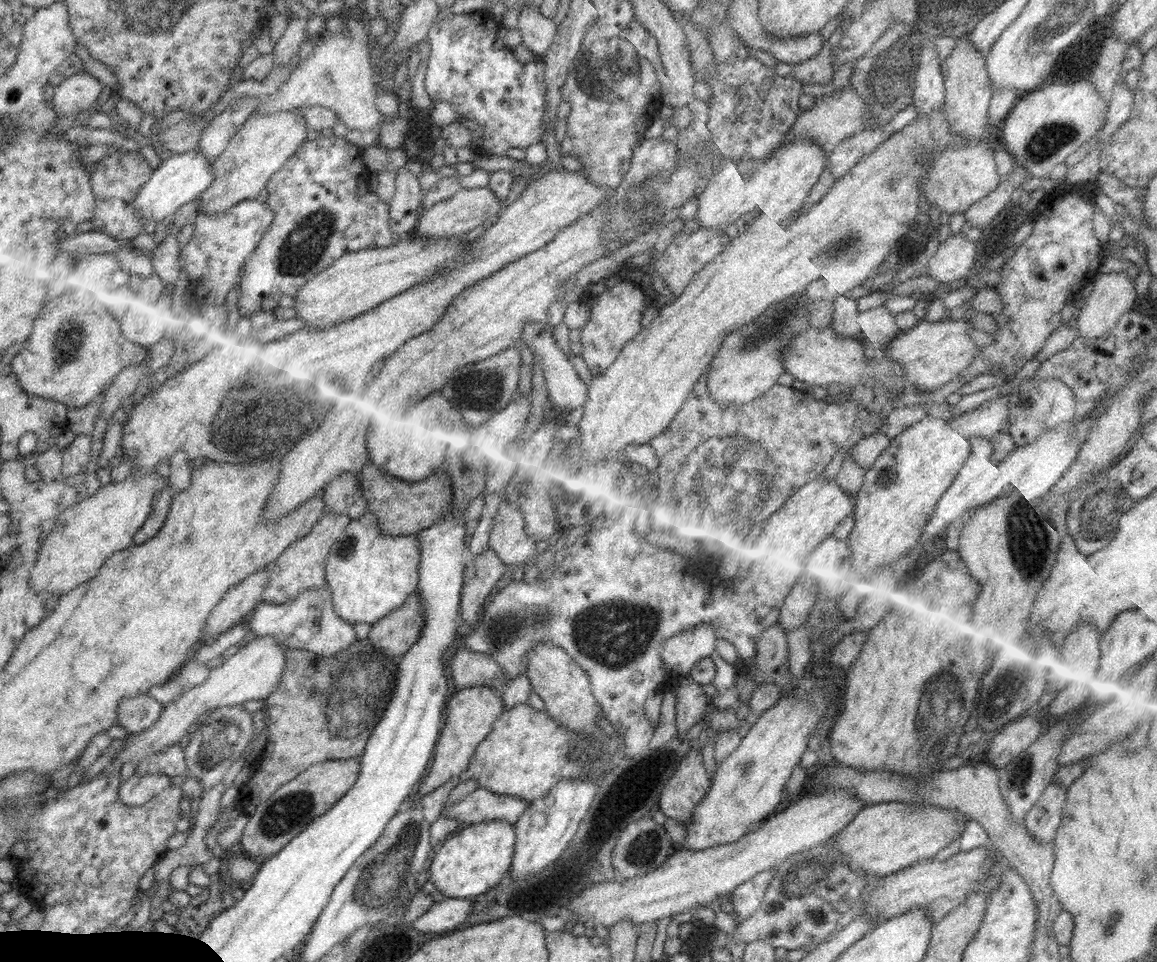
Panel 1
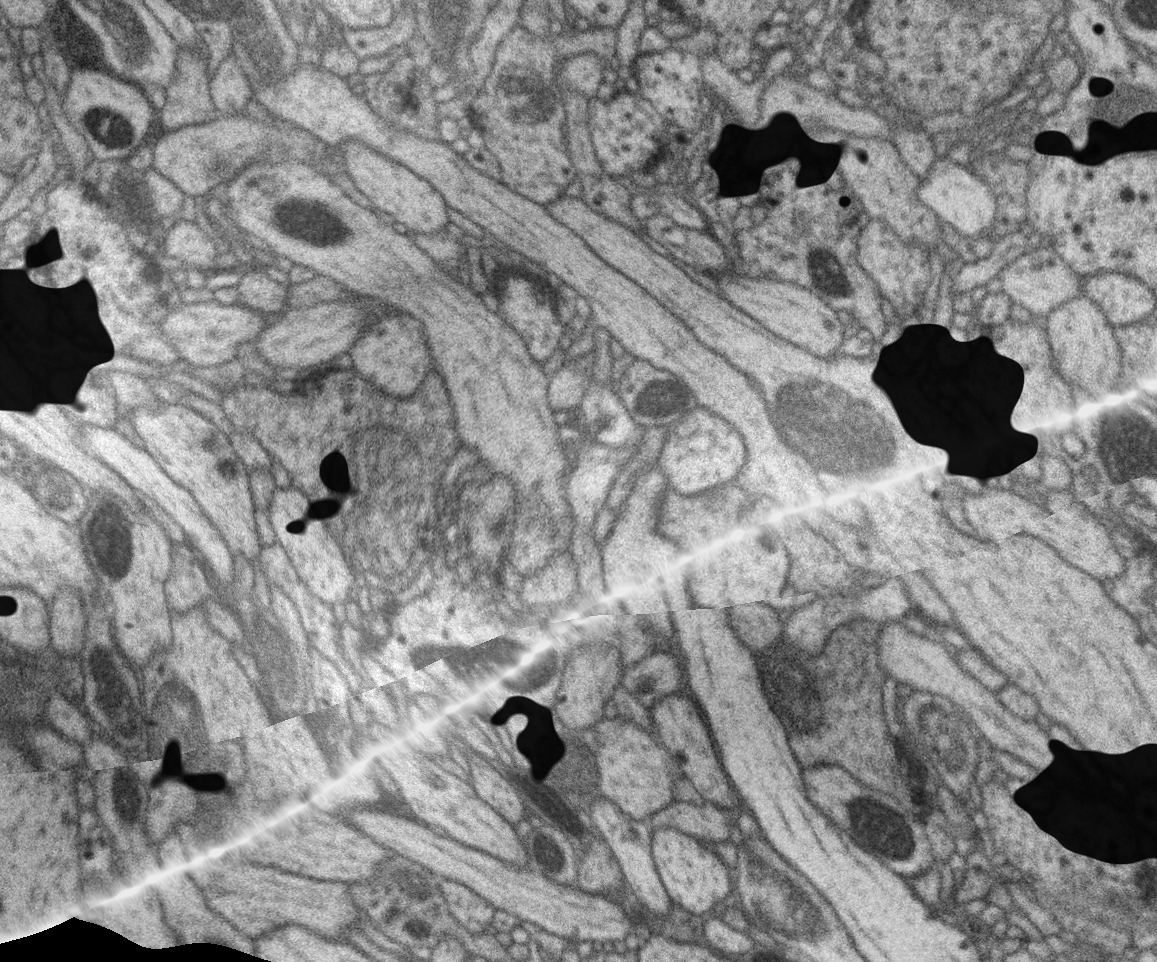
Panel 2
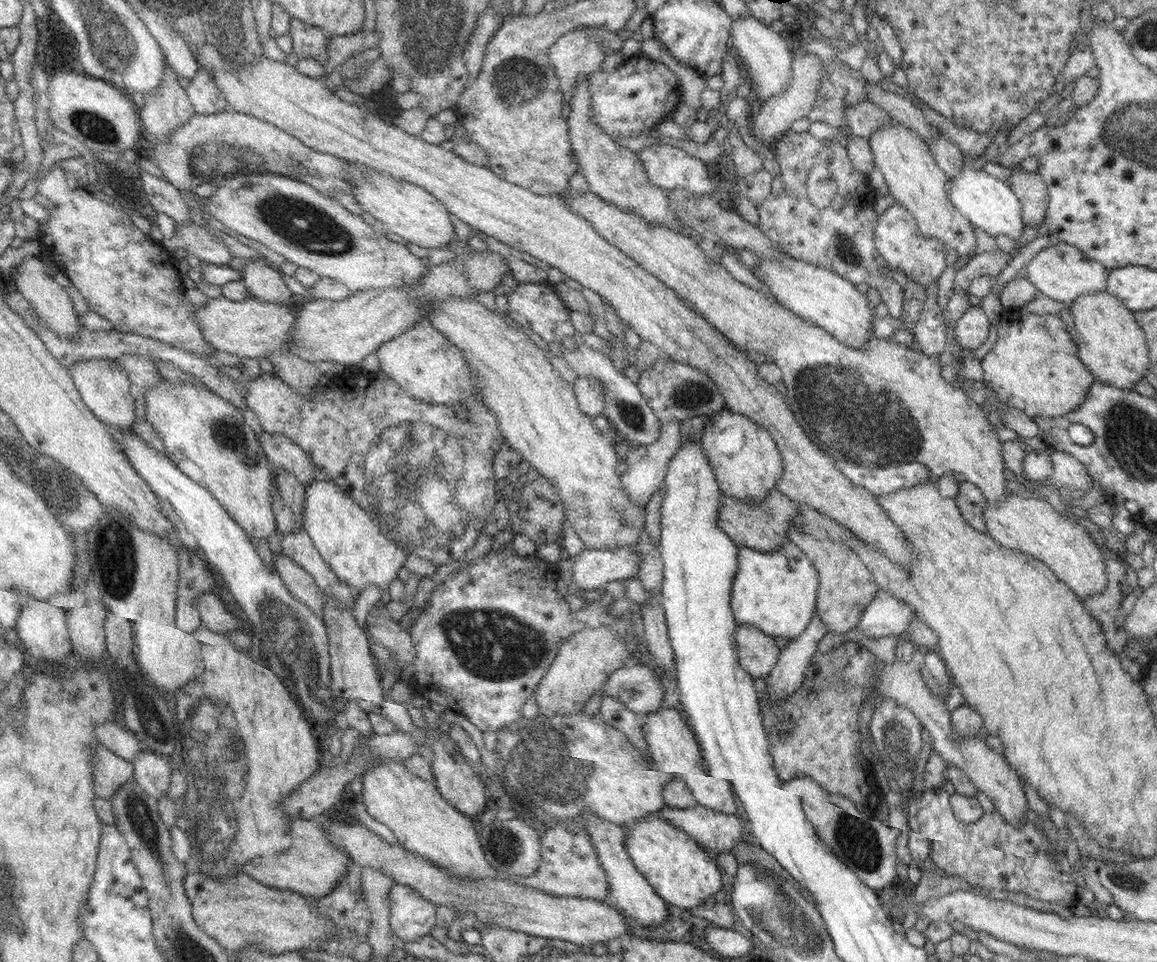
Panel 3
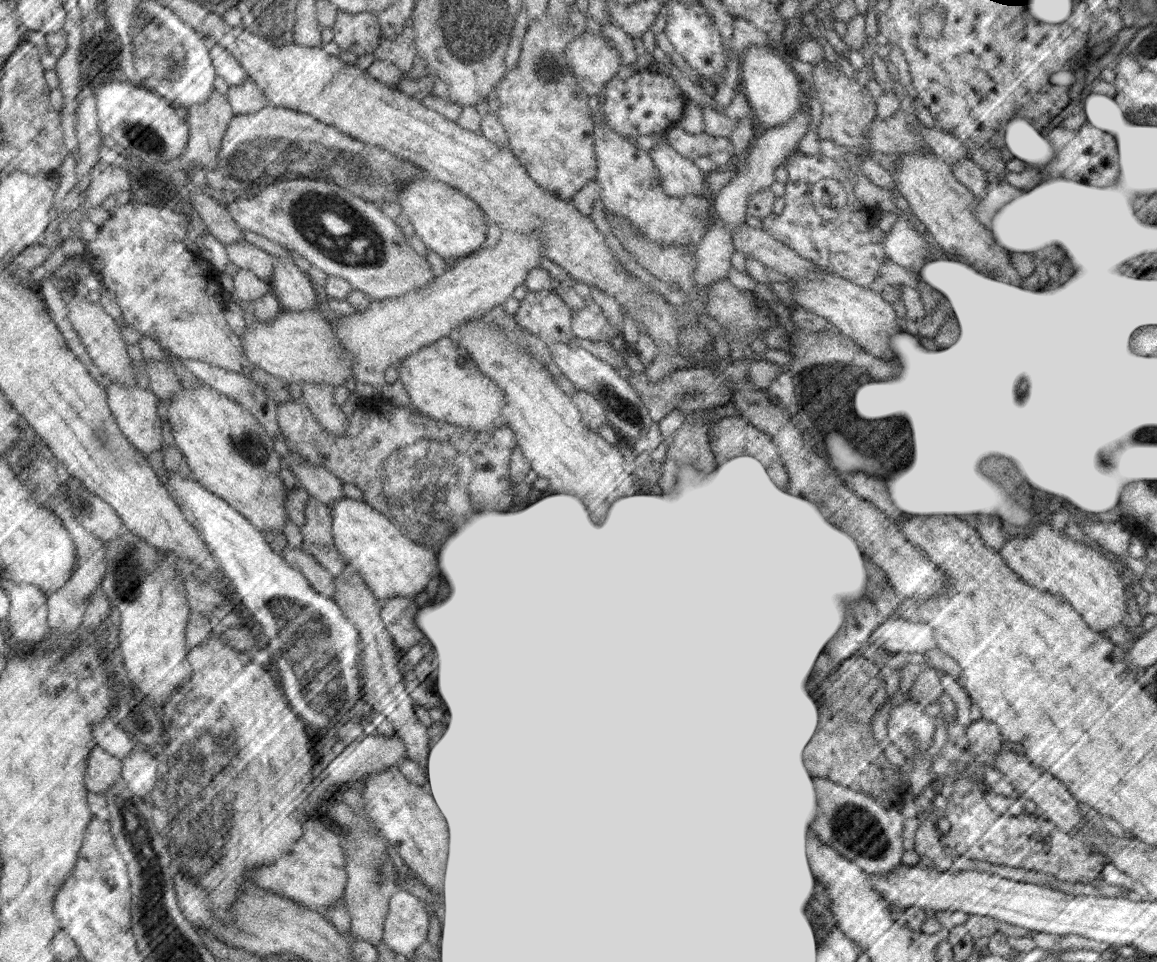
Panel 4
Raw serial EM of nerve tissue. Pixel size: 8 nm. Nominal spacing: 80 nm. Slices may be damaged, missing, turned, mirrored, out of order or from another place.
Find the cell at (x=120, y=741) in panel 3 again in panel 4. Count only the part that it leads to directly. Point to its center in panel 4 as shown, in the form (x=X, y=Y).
(x=106, y=734)

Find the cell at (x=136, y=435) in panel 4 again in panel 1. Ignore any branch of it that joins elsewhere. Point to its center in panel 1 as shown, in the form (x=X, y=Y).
(x=1035, y=406)

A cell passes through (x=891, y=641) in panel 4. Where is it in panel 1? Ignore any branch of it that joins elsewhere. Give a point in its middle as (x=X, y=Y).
(x=309, y=624)

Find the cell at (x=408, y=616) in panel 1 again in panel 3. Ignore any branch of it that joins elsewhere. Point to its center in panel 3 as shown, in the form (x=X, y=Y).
(x=758, y=653)

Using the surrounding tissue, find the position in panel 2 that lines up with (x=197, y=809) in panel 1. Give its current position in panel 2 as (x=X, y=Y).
(x=972, y=818)

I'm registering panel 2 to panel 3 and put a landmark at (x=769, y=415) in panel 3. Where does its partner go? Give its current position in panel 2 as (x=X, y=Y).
(x=744, y=420)

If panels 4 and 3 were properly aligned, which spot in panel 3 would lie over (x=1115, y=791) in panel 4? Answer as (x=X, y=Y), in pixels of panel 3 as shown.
(x=1074, y=792)

